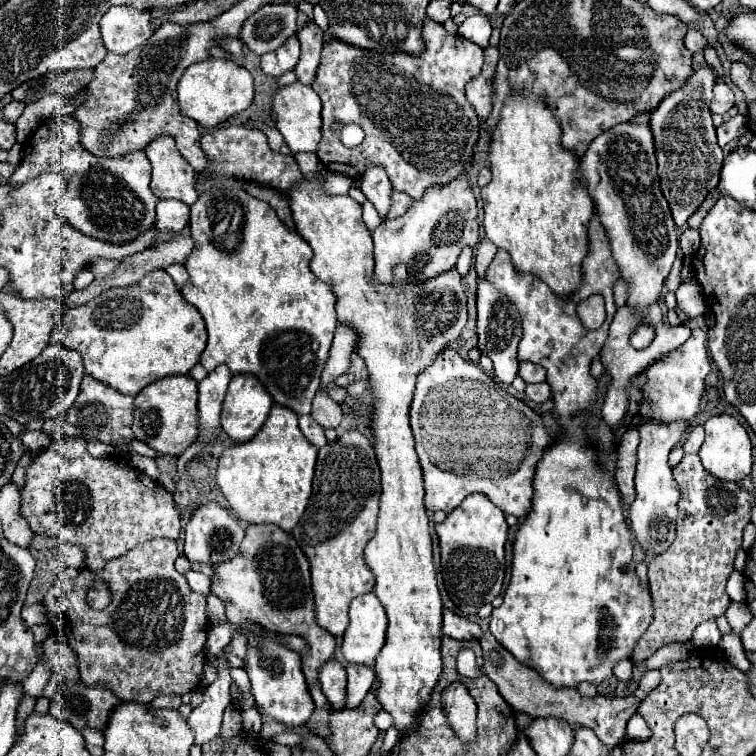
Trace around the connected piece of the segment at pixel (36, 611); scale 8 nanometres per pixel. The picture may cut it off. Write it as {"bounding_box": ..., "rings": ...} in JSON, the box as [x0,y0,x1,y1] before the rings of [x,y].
{"bounding_box":[21,603,48,628],"rings":[[[42,603],[30,604],[30,606],[24,606],[21,612],[22,622],[32,628],[34,624],[45,624],[48,622],[47,612]]]}

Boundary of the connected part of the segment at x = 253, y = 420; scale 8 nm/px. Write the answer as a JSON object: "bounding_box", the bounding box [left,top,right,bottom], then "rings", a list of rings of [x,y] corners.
{"bounding_box":[220,374,274,442],"rings":[[[236,374],[228,384],[220,412],[222,430],[234,442],[246,442],[266,422],[274,400],[256,376]]]}

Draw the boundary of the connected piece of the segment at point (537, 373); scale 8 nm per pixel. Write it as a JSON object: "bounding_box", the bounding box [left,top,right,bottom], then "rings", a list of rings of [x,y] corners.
{"bounding_box":[518,362,546,384],"rings":[[[520,362],[520,370],[518,376],[524,378],[524,382],[532,384],[532,382],[544,382],[546,380],[546,370],[542,366],[536,366],[532,362]]]}

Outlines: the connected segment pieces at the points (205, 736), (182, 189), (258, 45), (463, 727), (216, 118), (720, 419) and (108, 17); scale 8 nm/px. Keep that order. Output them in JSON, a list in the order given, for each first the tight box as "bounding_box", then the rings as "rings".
[{"bounding_box":[188,660,232,744],"rings":[[[218,660],[218,664],[218,680],[206,688],[202,704],[188,716],[188,724],[196,734],[196,744],[212,742],[220,734],[222,712],[230,706],[232,678],[226,664],[222,660]]]},{"bounding_box":[144,138,198,206],"rings":[[[156,138],[144,152],[152,164],[152,192],[158,198],[174,198],[192,206],[198,200],[196,172],[180,156],[174,138]]]},{"bounding_box":[240,4,298,54],"rings":[[[292,4],[262,6],[244,22],[240,38],[256,54],[272,52],[296,34],[296,18],[298,8]]]},{"bounding_box":[444,682,476,742],"rings":[[[454,682],[444,690],[444,710],[456,736],[462,742],[472,742],[476,736],[476,702],[464,684]]]},{"bounding_box":[178,58,254,128],"rings":[[[206,58],[186,68],[184,76],[178,82],[178,104],[184,116],[198,122],[198,126],[214,128],[220,122],[240,114],[246,110],[254,100],[254,80],[252,74],[238,66],[232,60],[216,60]]]},{"bounding_box":[698,414,752,482],"rings":[[[718,414],[708,418],[704,428],[706,428],[706,440],[698,452],[704,468],[718,480],[740,482],[742,478],[746,478],[752,468],[752,444],[742,424],[730,414]]]},{"bounding_box":[100,6,152,54],"rings":[[[114,6],[100,20],[104,46],[114,54],[128,54],[152,36],[150,12],[130,6]]]}]

